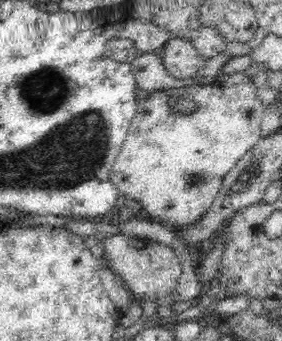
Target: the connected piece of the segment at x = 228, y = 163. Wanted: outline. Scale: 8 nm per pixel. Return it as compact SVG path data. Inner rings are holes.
M246 71L233 75L220 73L214 79L202 83L151 91L146 98L137 100L136 113L128 128L124 145L111 168L109 179L123 197L133 199L141 205L146 219L178 230L197 223L209 211L222 187L224 176L237 165L237 161L249 149L253 149L263 139L261 119L265 106L261 104L257 95L258 87L252 79L253 77L248 76ZM177 97L194 101L196 109L190 114L181 114L170 109L168 101Z

